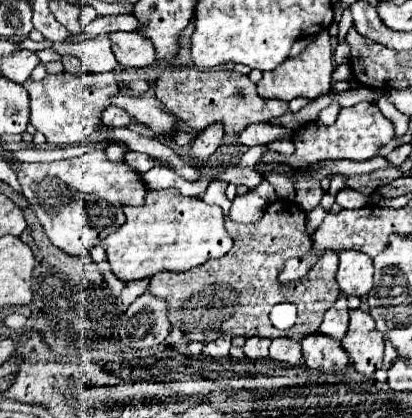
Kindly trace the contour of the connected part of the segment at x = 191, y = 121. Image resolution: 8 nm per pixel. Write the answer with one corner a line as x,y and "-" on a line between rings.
165,67
163,75
153,83
155,97
165,105
167,111
175,113
175,117
189,127
205,127
215,121
225,125
225,133
237,137
247,125
259,121
271,121
285,113
289,113
287,101
261,99
255,91
253,83
247,75
237,71
201,71
197,67

